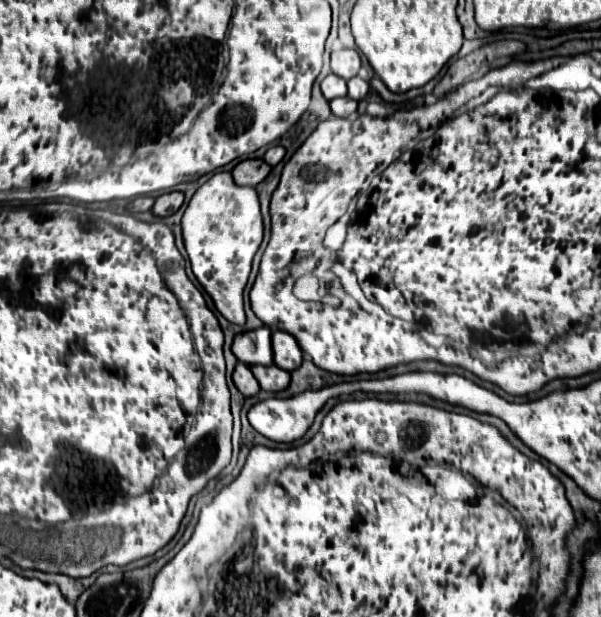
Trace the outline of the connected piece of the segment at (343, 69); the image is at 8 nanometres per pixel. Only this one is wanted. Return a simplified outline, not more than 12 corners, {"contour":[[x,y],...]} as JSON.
{"contour":[[356,50],[332,52],[332,72],[344,80],[358,76]]}

